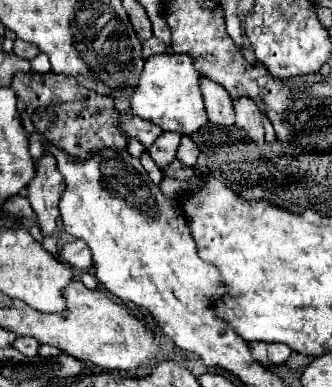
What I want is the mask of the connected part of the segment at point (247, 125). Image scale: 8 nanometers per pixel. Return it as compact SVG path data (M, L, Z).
M242 97L234 101L236 111L236 125L246 133L250 141L256 145L264 145L264 127L262 127L262 113L258 111L258 105L252 103L252 99Z

